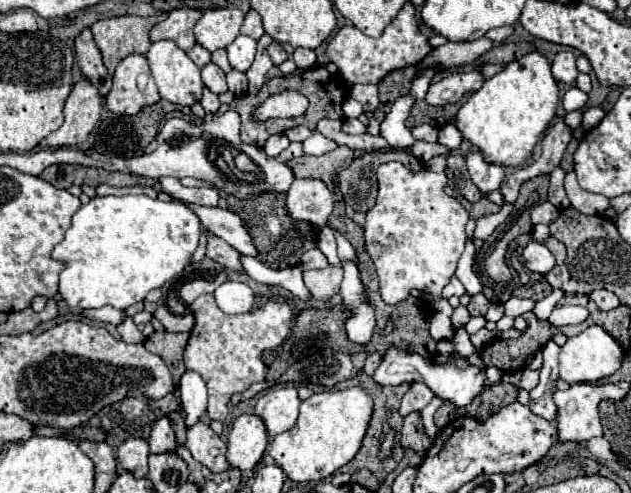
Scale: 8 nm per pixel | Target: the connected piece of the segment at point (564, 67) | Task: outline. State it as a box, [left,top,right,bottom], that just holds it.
[551,50,579,84]

